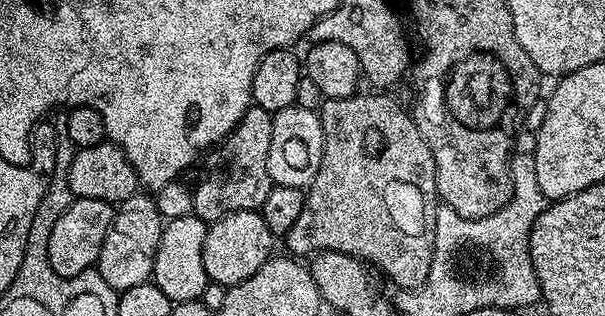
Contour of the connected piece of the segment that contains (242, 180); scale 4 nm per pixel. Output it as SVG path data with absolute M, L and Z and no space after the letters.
M251 107L224 141L204 158L209 170L206 171L205 178L193 189L192 216L212 223L239 211L260 210L263 199L267 199L274 187L267 171L272 126L273 114L265 109Z

